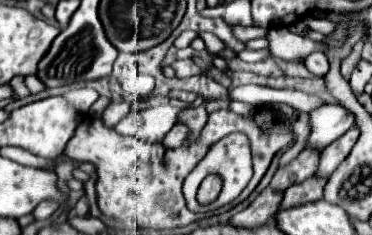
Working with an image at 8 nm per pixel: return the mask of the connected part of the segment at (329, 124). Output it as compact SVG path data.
M320 106L310 114L310 134L306 138L306 148L318 148L332 144L346 130L350 130L354 116L342 106Z

